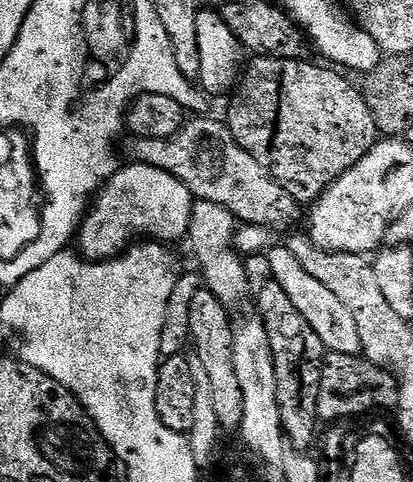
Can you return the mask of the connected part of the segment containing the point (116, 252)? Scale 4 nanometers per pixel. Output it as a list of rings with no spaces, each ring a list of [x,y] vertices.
[[[132,164],[126,169],[125,166],[120,168],[112,180],[105,183],[96,198],[95,208],[82,220],[79,247],[90,260],[119,257],[138,239],[173,243],[176,237],[184,238],[189,232],[195,206],[192,190],[178,177],[159,167]]]

